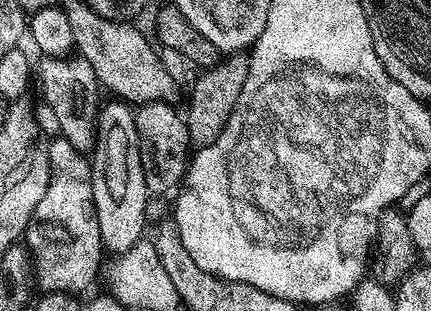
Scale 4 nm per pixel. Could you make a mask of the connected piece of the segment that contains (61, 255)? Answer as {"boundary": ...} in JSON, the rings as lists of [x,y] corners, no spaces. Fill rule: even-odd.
{"boundary":[[[64,138],[48,141],[49,181],[47,194],[39,198],[33,220],[23,240],[31,257],[31,272],[42,293],[72,292],[81,294],[93,284],[101,268],[103,245],[99,218],[93,201],[93,170],[86,153],[75,150]]]}

